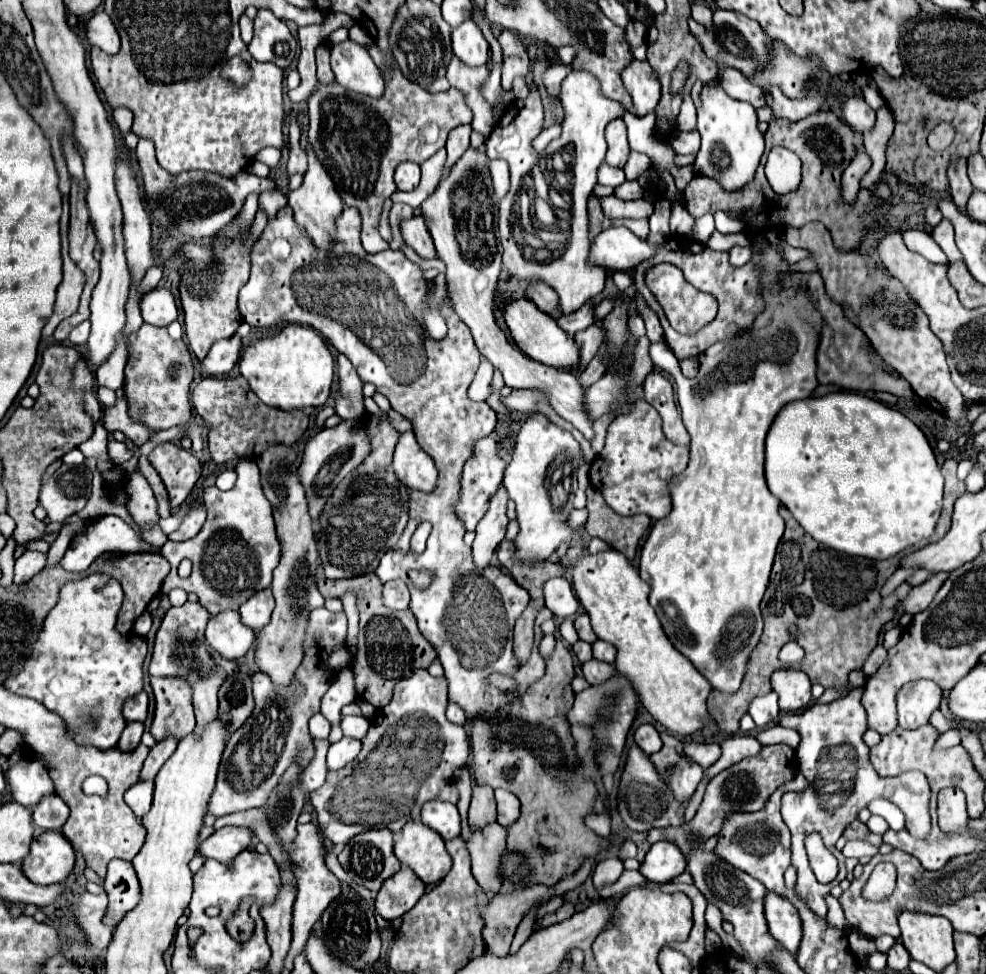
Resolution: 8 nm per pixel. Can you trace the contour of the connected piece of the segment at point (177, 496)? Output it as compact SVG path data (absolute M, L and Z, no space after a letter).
M166 441L152 449L148 461L162 477L170 495L171 507L176 508L184 503L202 471L198 459L176 443Z

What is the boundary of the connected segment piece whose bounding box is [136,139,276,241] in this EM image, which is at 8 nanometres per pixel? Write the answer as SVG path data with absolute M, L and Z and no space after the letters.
M140 139L136 147L136 157L144 181L144 199L148 213L162 227L176 229L194 241L212 237L218 229L226 227L242 209L246 195L262 193L276 187L272 179L262 179L246 171L242 171L242 175L236 175L234 179L222 179L222 175L214 175L208 171L186 171L170 175L158 165L154 155L154 143L148 139Z

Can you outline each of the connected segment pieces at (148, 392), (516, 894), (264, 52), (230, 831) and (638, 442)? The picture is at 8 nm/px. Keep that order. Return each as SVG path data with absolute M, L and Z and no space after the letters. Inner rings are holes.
M144 323L134 335L130 335L124 375L128 411L134 421L146 425L150 431L162 431L174 425L186 425L192 419L190 383L194 379L194 365L188 345L182 339L174 341L166 329Z
M534 885L528 889L510 891L510 895L496 893L486 907L482 907L482 919L484 919L484 939L486 949L498 957L508 955L512 937L516 933L518 923L522 921L524 913L540 899L548 901L554 897L552 887Z
M258 9L254 19L254 37L248 43L248 51L256 61L270 61L284 69L294 61L298 43L282 19L278 19L270 9ZM276 43L284 43L286 53L276 55Z
M224 827L214 831L206 841L200 843L198 853L206 859L216 859L228 865L240 851L248 849L252 833L246 827Z
M638 399L626 415L618 415L606 435L604 449L590 465L590 485L604 495L606 505L618 515L644 513L652 521L666 517L672 509L668 481L688 465L688 447L674 445L662 433L662 419L650 403Z

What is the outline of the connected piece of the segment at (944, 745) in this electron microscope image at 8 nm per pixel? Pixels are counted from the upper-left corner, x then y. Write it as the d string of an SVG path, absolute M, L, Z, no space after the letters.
M950 729L950 731L946 731L946 733L942 733L940 737L938 737L938 741L936 741L936 749L948 749L948 747L954 747L954 745L960 745L960 733L958 731L954 731L954 729Z

